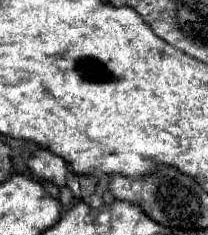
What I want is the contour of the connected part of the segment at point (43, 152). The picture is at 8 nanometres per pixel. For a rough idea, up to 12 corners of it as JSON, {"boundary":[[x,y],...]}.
{"boundary":[[38,148],[26,164],[56,186],[66,184],[68,166],[48,148]]}

